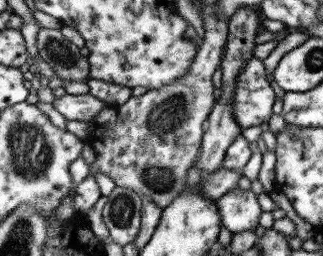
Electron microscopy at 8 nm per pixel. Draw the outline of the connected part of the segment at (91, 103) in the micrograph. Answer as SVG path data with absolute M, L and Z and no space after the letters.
M64 94L60 98L53 97L51 105L65 120L78 120L78 122L88 122L102 109L110 106L90 94L80 94L80 96Z

